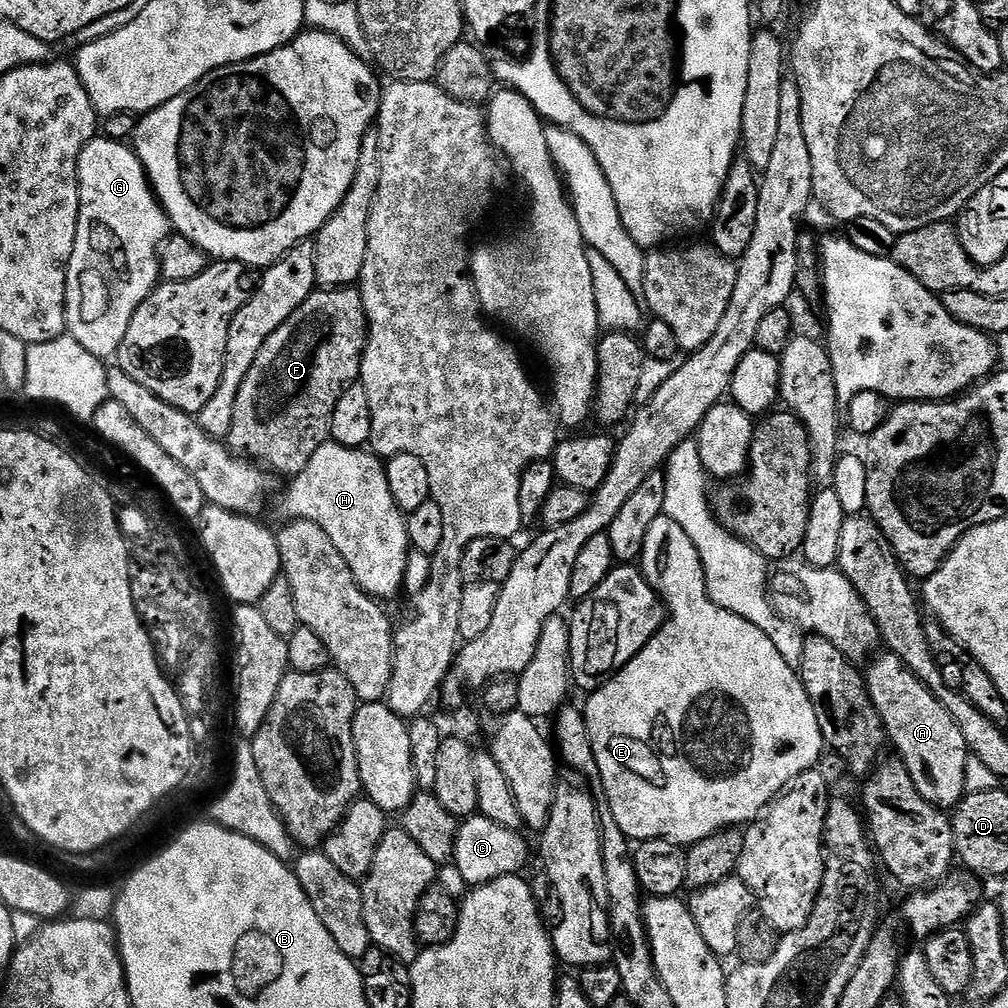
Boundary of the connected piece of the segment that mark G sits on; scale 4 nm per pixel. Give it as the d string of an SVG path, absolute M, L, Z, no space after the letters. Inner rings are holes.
M103 138L91 140L78 158L78 178L80 213L74 254L70 254L68 263L64 319L67 331L86 351L99 358L112 358L119 352L122 338L126 338L124 324L130 326L131 322L128 312L136 312L136 307L154 291L161 279L158 249L170 235L170 221L148 183L142 162L129 145L127 148L116 140ZM108 280L112 280L112 304L108 304Z

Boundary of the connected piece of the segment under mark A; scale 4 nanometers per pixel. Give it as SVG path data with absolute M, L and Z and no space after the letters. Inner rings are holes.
M883 655L871 661L868 672L866 668L866 683L872 705L884 723L887 739L891 747L892 744L896 747L901 756L897 757L922 798L940 810L955 809L966 795L964 775L970 761L966 738L962 738L962 730L931 690L898 657Z

